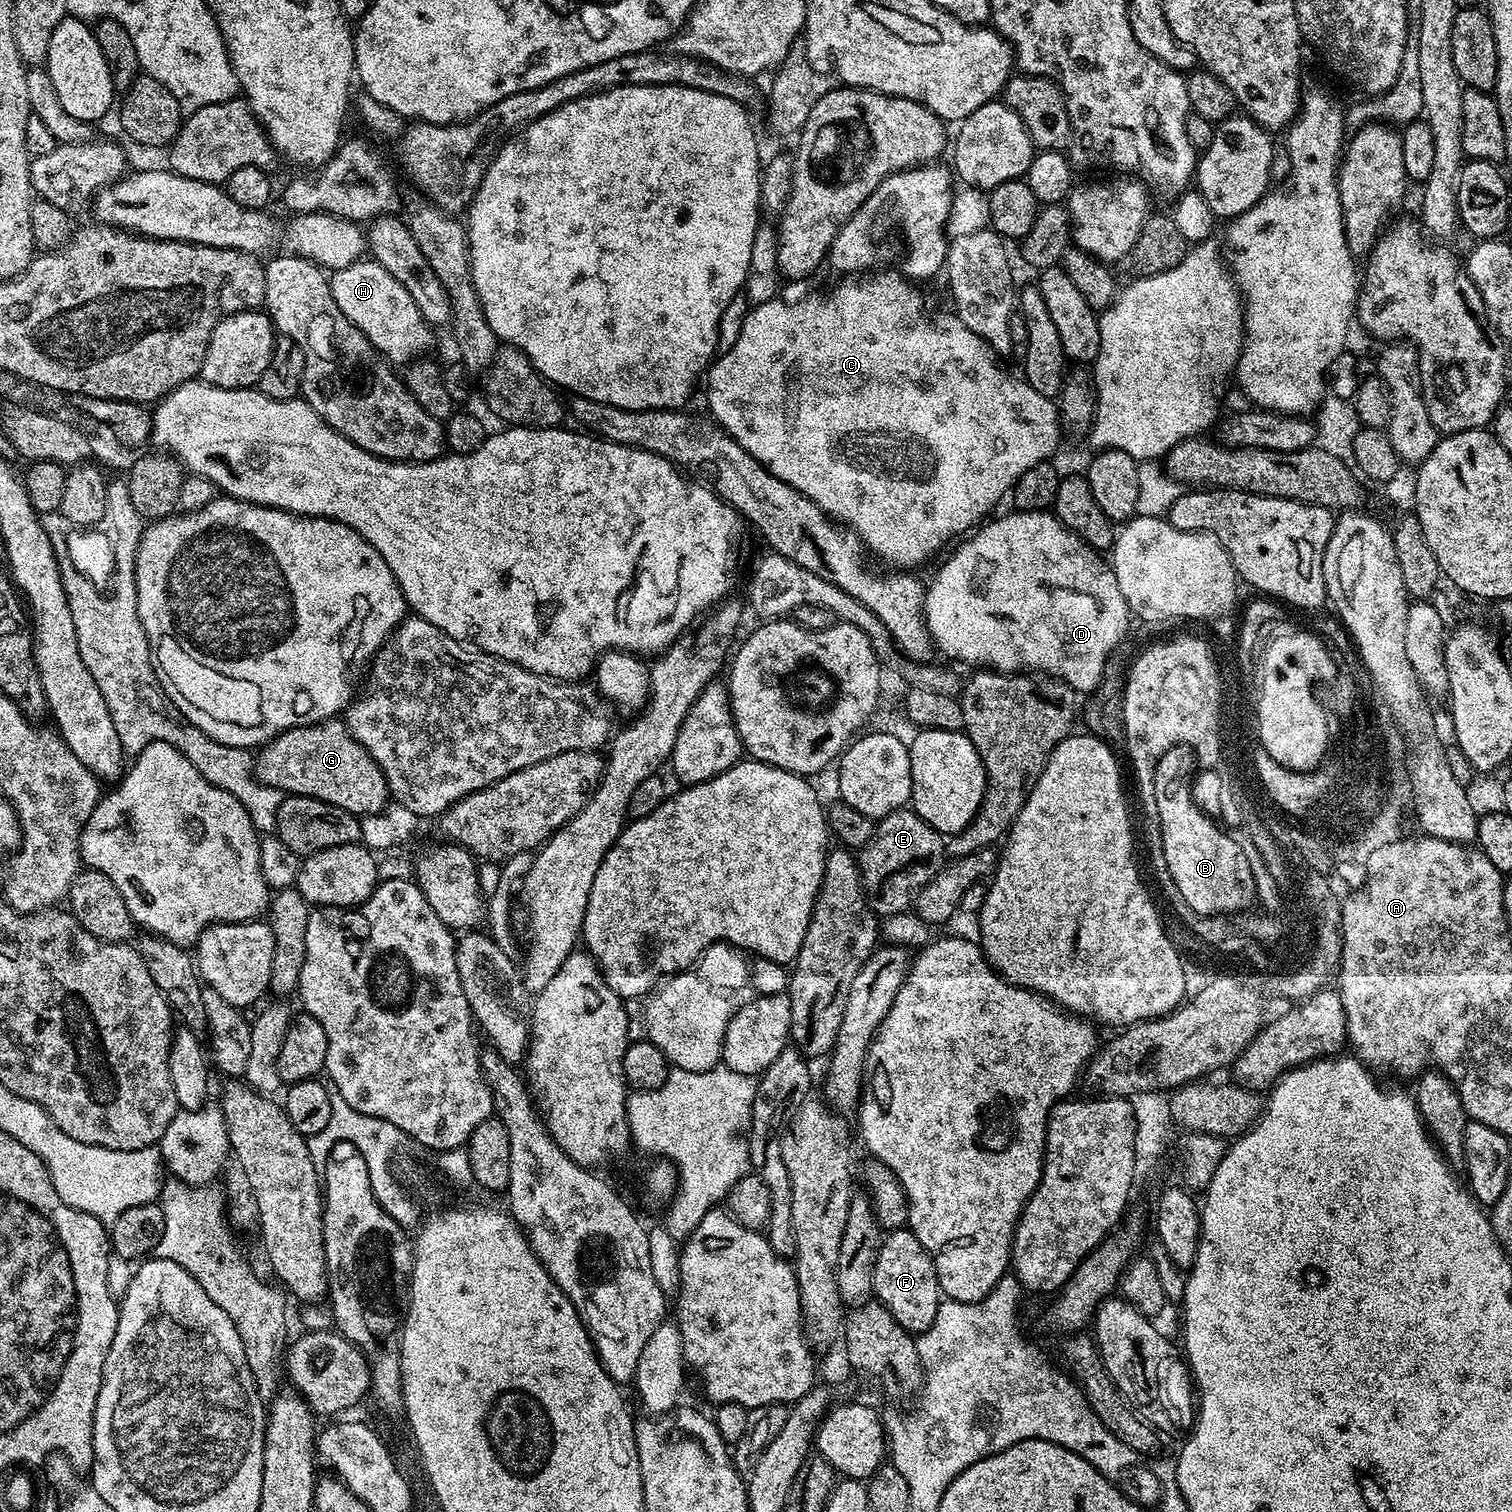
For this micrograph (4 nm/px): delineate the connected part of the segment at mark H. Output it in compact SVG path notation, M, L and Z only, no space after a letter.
M361 258L342 270L331 273L332 297L338 302L338 310L366 339L376 351L393 366L411 365L432 348L433 325L426 322L422 310L410 298L410 290L393 278L382 266L371 258Z

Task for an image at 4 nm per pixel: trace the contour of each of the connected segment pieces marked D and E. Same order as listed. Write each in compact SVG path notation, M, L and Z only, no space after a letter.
M1012 510L1009 513L1009 516L1000 516L997 520L989 519L981 523L963 541L965 544L937 570L932 585L930 583L927 585L924 593L924 625L932 636L932 643L939 651L941 648L950 659L961 660L964 664L976 664L972 666L983 666L994 672L1039 674L1044 678L1063 680L1077 694L1091 694L1104 679L1104 670L1110 663L1108 655L1119 646L1120 639L1127 634L1128 618L1130 619L1127 600L1119 589L1111 563L1106 562L1105 557L1103 560L1100 557L1103 555L1097 549L1080 540L1064 523L1057 520L1051 511L1018 512Z
M905 806L889 816L879 817L873 827L872 837L858 849L858 867L865 889L872 890L875 884L899 874L911 864L924 864L927 860L936 860L945 855L946 840L941 832L934 830L911 807Z

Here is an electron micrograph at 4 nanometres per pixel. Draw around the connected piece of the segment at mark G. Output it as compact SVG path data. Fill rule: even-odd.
M333 718L319 724L305 724L303 728L288 728L284 732L279 732L273 740L267 741L263 747L264 749L262 749L260 753L257 751L254 756L254 771L256 779L266 786L280 789L281 793L291 794L293 796L309 796L310 798L318 798L322 802L330 802L330 806L342 806L342 810L346 810L350 814L354 814L361 818L383 813L386 805L389 803L390 793L388 791L388 783L382 774L382 770L378 764L374 762L374 758L370 758L370 754L366 749L348 733L348 729L344 727L343 723L341 723L339 719Z

